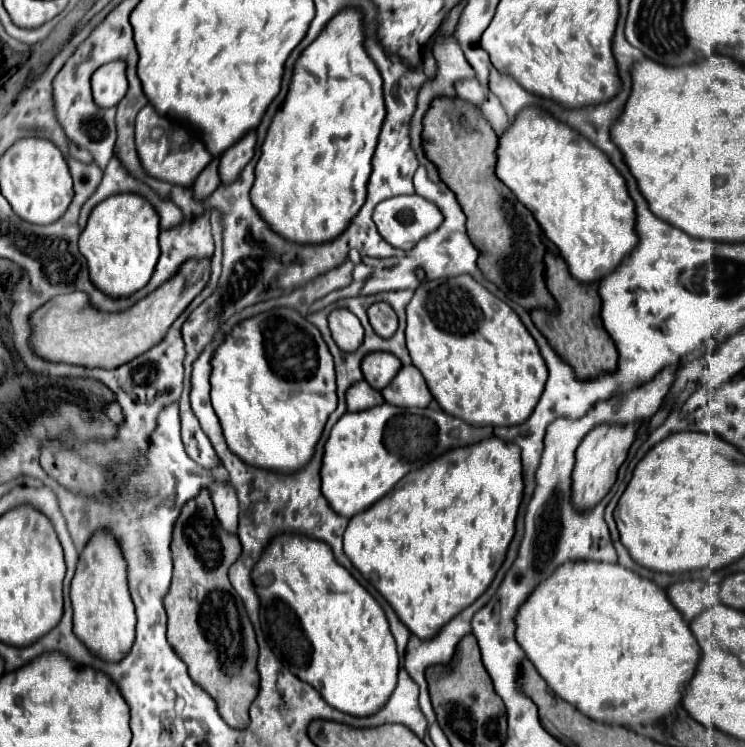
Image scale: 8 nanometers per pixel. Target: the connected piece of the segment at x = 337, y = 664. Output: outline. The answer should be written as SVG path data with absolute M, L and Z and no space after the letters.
M281 533L269 541L251 571L255 593L261 601L259 619L265 639L285 667L301 681L313 685L321 697L349 715L365 717L385 705L397 685L399 655L387 617L371 593L341 567L327 543L299 533Z

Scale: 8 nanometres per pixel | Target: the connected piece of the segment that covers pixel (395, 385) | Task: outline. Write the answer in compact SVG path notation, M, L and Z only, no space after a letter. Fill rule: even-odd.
M401 367L395 379L381 391L383 399L395 407L427 407L433 399L417 367Z

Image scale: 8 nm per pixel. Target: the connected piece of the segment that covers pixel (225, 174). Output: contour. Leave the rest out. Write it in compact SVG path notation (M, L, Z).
M249 131L245 137L241 137L233 147L229 147L219 157L219 177L221 177L221 181L235 181L235 177L241 173L241 169L253 157L255 141L257 141L255 131Z

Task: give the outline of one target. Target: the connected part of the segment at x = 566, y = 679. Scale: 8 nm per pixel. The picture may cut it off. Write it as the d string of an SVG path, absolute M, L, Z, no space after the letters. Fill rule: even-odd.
M569 561L567 565L559 565L545 581L541 581L533 589L533 593L519 607L515 637L517 637L517 643L521 645L521 649L525 651L527 659L535 665L539 675L547 681L547 685L551 685L551 689L561 699L575 705L583 715L597 719L601 723L609 723L609 725L639 725L639 723L647 725L647 723L655 723L655 721L671 715L681 705L683 683L687 683L687 679L695 673L695 667L701 657L697 639L693 637L689 625L683 621L681 613L671 605L669 597L665 595L665 591L661 587L657 587L649 579L643 579L635 571L621 567L619 563L601 563L601 561Z

